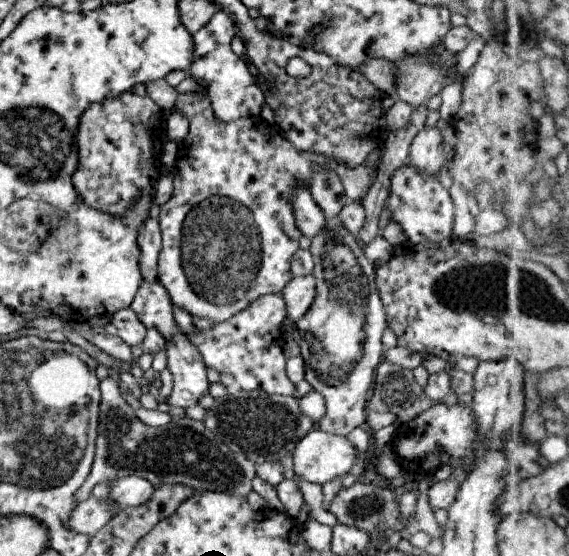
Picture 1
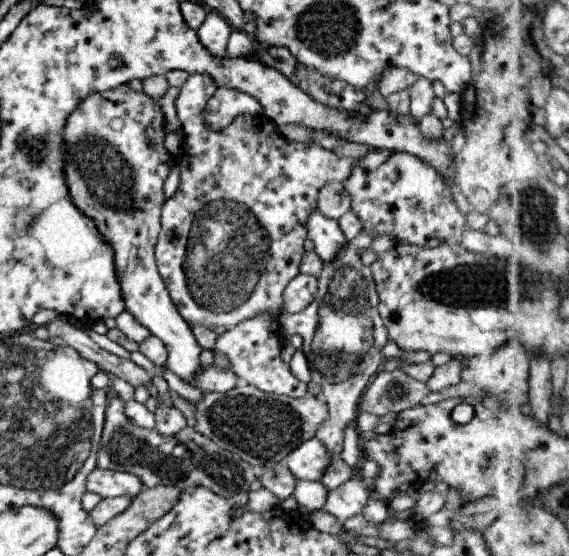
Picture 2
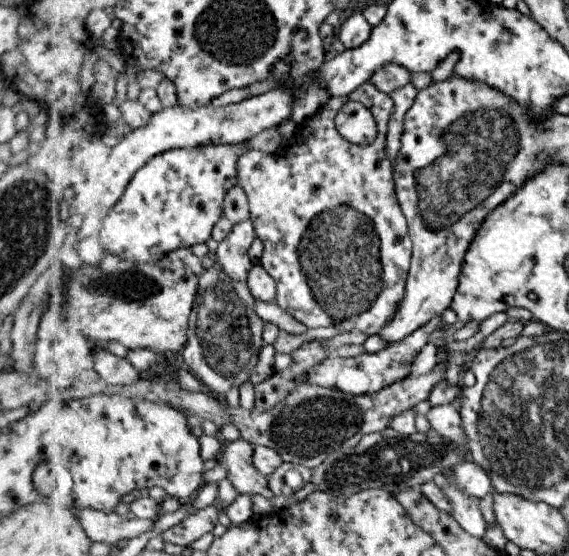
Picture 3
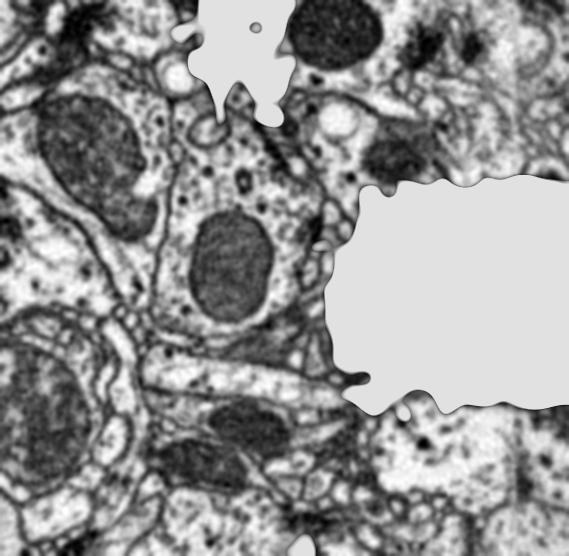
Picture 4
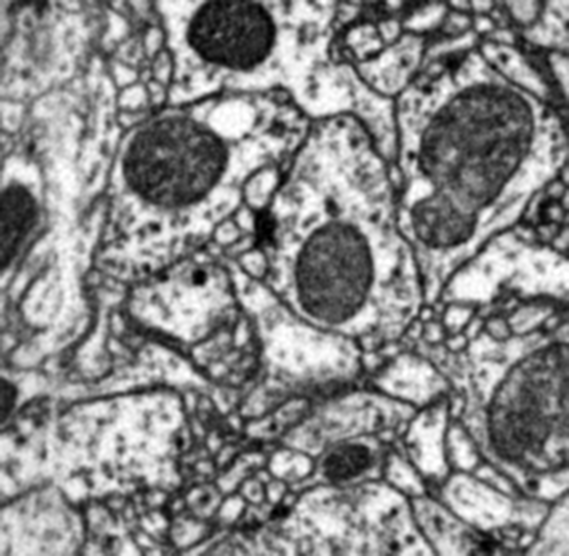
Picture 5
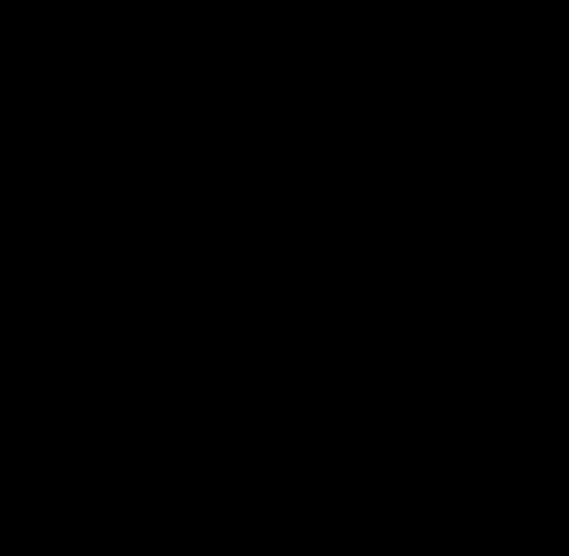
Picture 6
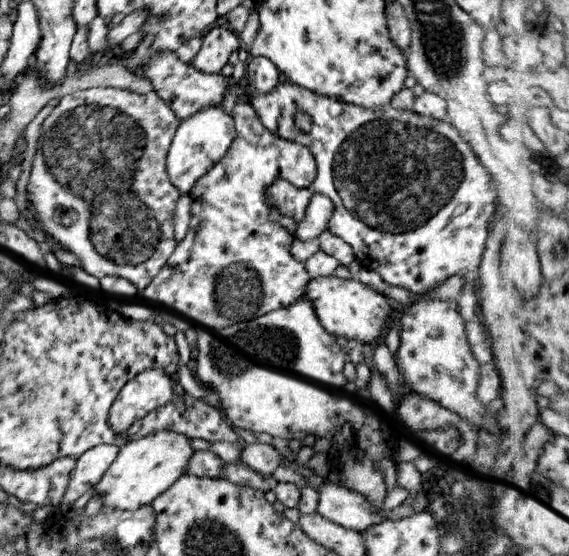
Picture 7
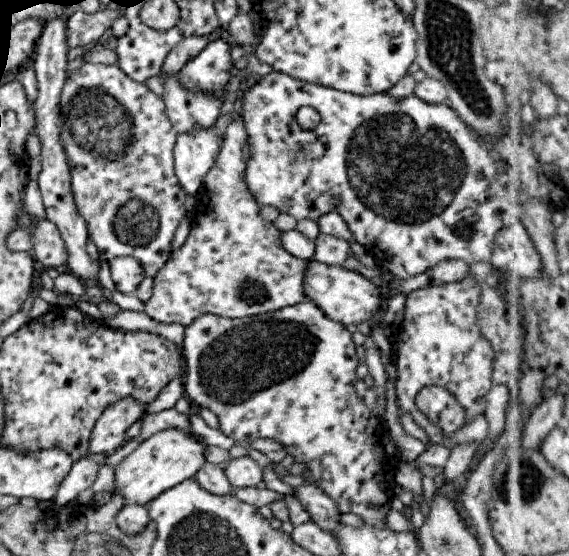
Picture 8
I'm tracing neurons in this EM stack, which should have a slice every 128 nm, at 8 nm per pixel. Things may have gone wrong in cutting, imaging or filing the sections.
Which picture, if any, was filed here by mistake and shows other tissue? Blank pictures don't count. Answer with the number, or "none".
none

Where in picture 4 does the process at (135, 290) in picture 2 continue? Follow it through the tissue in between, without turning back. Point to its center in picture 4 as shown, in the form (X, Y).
(95, 149)

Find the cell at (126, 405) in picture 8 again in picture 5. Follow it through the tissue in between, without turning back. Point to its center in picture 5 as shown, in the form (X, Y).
(408, 378)

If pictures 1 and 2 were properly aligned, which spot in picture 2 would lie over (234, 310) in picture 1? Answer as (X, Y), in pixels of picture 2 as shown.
(234, 310)

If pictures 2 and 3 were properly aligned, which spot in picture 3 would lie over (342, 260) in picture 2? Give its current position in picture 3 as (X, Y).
(226, 260)

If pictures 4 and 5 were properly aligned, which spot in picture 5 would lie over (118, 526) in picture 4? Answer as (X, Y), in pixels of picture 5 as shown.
(450, 526)

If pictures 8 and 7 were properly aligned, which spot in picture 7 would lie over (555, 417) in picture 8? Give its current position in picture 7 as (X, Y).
(558, 433)

